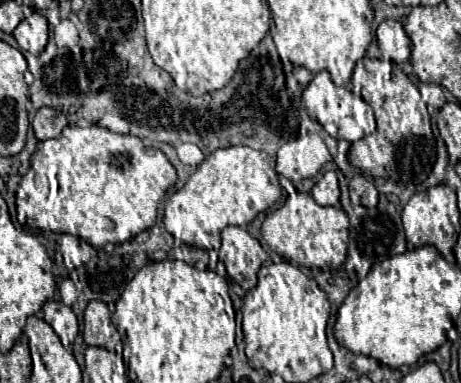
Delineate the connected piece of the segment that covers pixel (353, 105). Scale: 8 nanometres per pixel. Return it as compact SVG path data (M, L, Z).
M320 71L314 75L312 83L304 89L302 103L304 103L310 119L318 121L324 127L324 131L334 139L346 139L346 141L354 143L373 133L376 128L374 112L370 105L361 96L354 95L348 87L334 85L328 71Z

